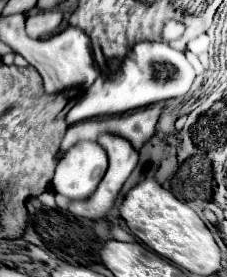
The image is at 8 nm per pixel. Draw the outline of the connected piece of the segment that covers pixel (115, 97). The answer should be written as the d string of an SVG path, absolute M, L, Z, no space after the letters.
M143 41L131 47L127 53L121 69L109 77L99 77L87 93L79 99L79 103L67 113L67 123L79 123L83 119L91 117L103 117L103 115L115 115L125 113L137 107L145 107L157 101L165 101L171 97L183 97L191 81L195 79L195 73L191 73L191 65L185 59L181 51L175 51L169 47L169 43L157 43L157 41Z

